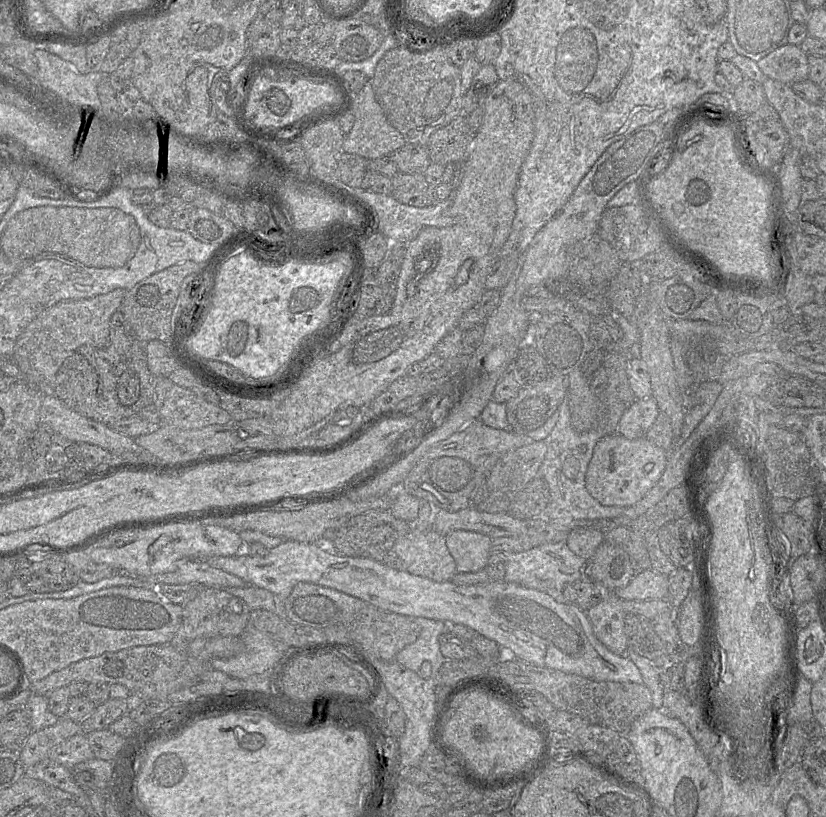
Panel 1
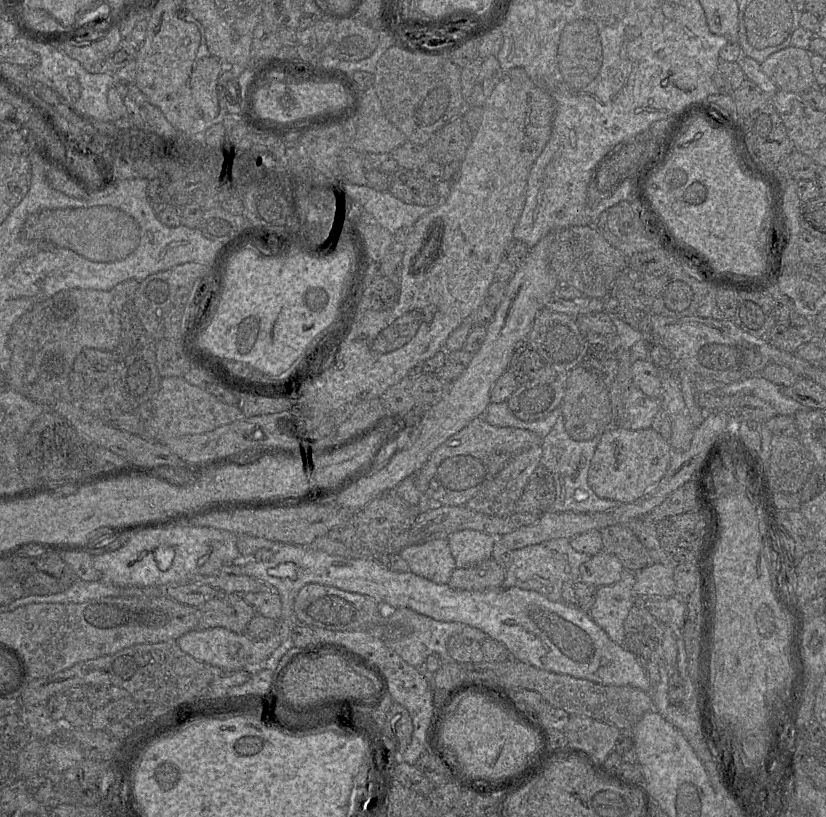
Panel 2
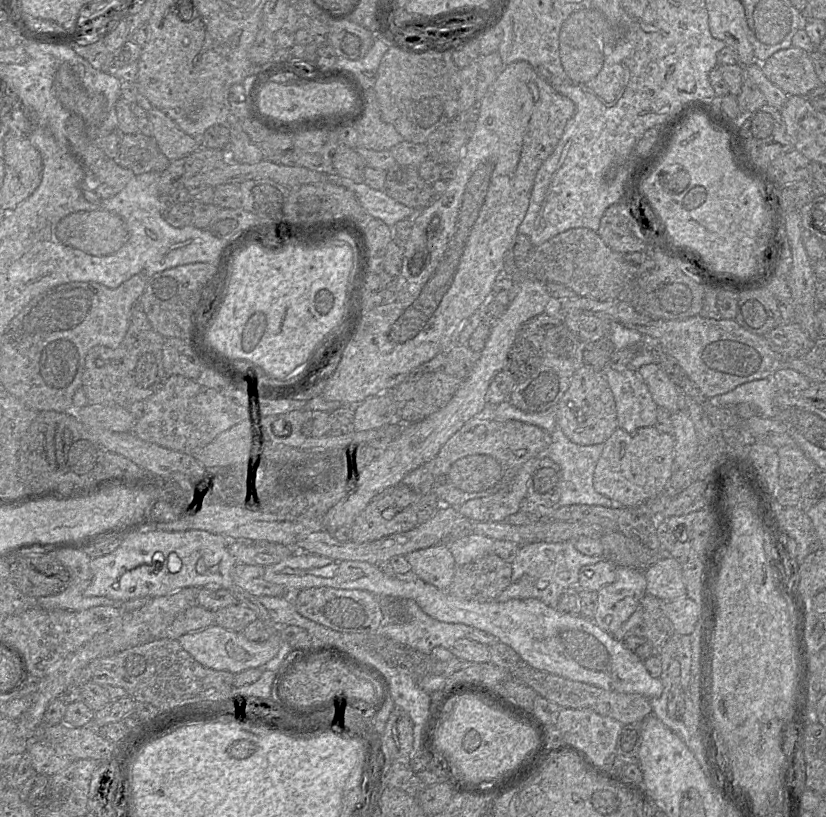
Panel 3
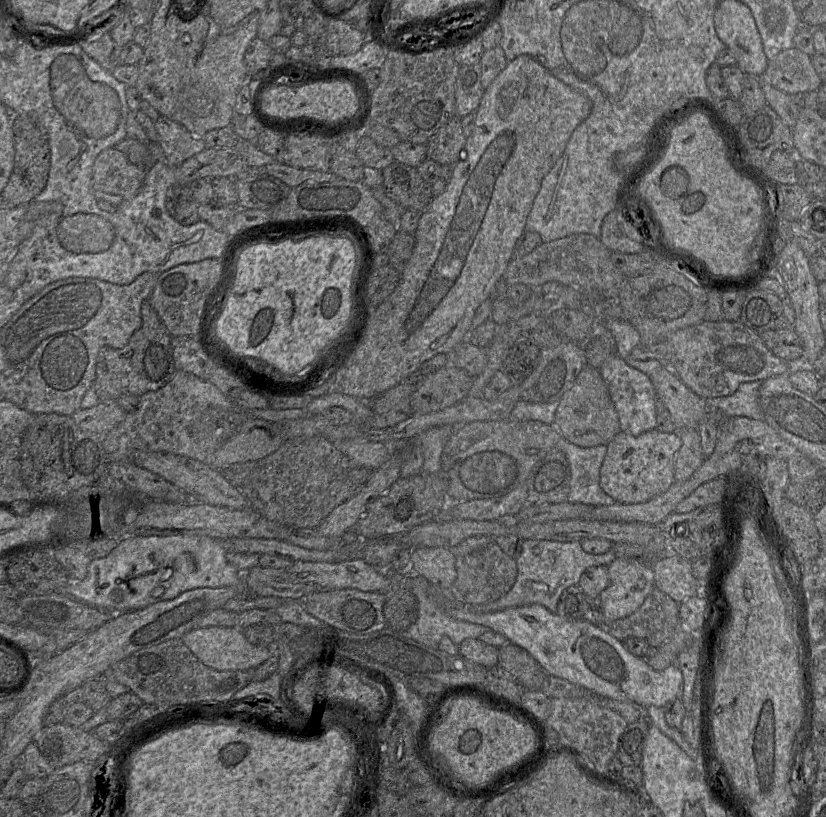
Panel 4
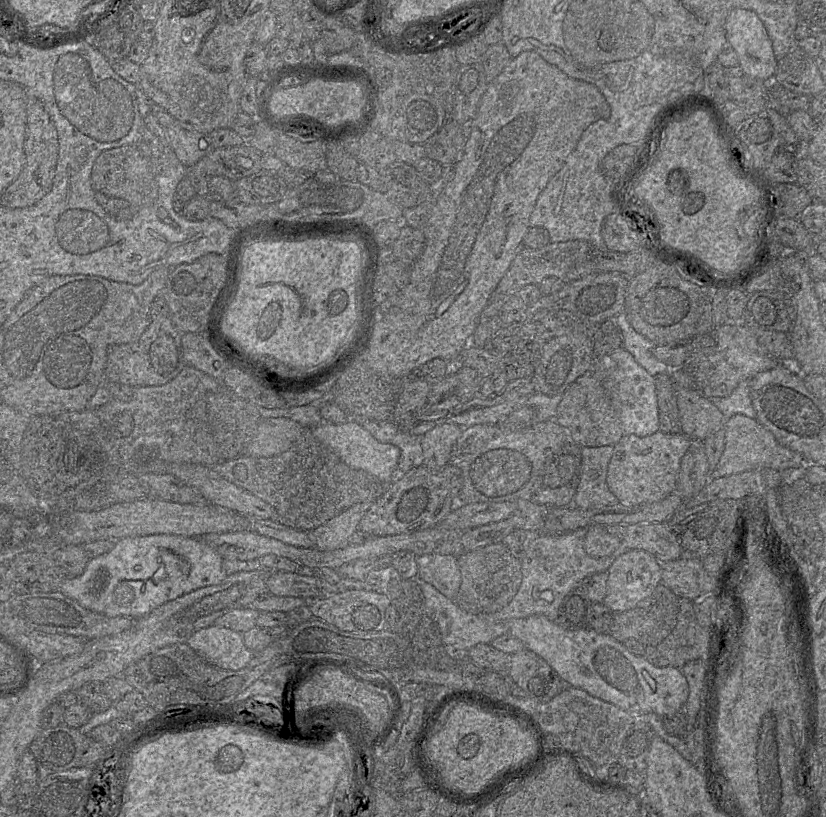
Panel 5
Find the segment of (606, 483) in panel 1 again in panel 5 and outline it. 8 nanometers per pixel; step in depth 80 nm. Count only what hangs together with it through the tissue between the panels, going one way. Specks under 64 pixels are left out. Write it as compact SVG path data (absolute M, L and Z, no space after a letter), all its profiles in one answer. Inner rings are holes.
M660 430L645 436L623 435L613 446L606 482L619 502L638 506L660 501L676 489L681 459L692 439L683 433L664 433Z

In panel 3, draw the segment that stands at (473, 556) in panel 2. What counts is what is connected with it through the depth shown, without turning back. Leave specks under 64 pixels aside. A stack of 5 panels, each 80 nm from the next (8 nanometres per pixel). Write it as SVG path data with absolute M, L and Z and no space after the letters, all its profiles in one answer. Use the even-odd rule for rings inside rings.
M470 533L451 540L448 547L456 565L462 566L493 552L494 542L487 536Z

